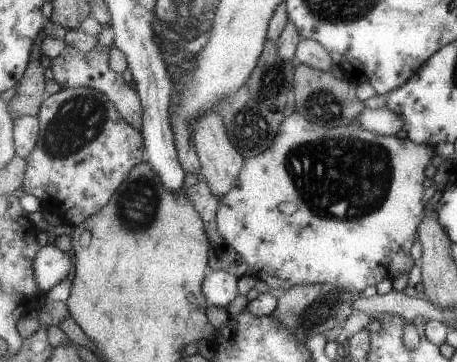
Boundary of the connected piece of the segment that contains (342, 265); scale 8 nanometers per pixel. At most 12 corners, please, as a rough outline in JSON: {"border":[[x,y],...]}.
{"border":[[293,111],[218,230],[242,274],[409,272],[432,148]]}

